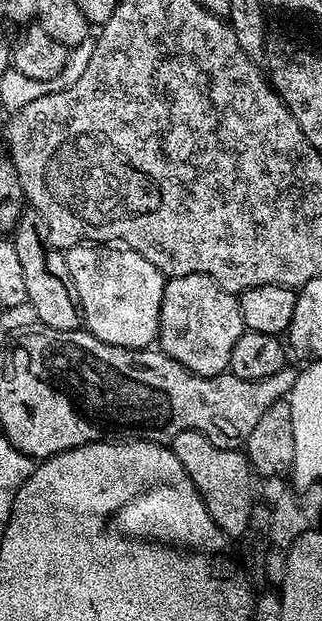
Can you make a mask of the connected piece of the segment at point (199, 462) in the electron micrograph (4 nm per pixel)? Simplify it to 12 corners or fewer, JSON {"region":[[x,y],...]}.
{"region":[[203,431],[175,457],[230,540],[251,521],[255,472],[244,450]]}

